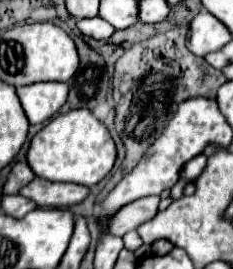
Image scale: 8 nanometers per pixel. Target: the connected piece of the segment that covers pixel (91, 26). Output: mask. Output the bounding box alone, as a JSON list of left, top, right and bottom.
[77,17,113,39]

